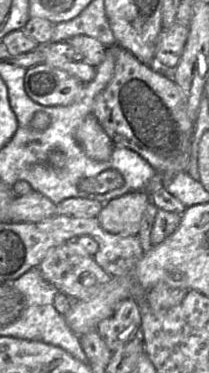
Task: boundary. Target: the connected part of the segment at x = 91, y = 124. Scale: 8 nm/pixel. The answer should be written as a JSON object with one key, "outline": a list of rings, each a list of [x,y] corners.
{"outline":[[[93,113],[87,115],[75,131],[75,137],[85,154],[96,161],[111,157],[114,143]]]}

